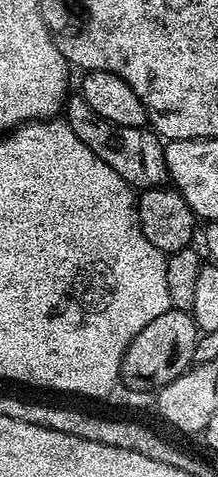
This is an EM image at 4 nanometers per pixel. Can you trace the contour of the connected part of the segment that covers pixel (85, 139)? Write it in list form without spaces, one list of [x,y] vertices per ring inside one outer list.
[[[78,92],[71,93],[67,97],[64,120],[72,128],[72,132],[76,132],[77,138],[84,144],[88,144],[88,148],[92,148],[92,152],[96,152],[96,156],[100,156],[100,160],[104,160],[104,164],[108,164],[108,168],[112,168],[112,172],[116,172],[131,188],[153,188],[167,181],[166,148],[163,139],[155,134],[153,129],[146,126],[124,128],[124,124],[112,124],[112,120],[104,120],[104,116],[96,116],[88,100],[84,100]]]

